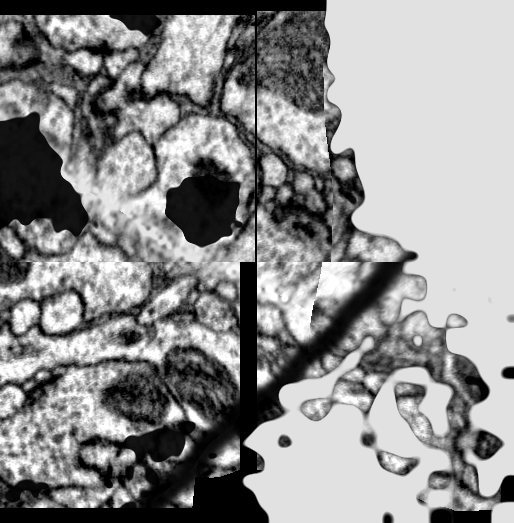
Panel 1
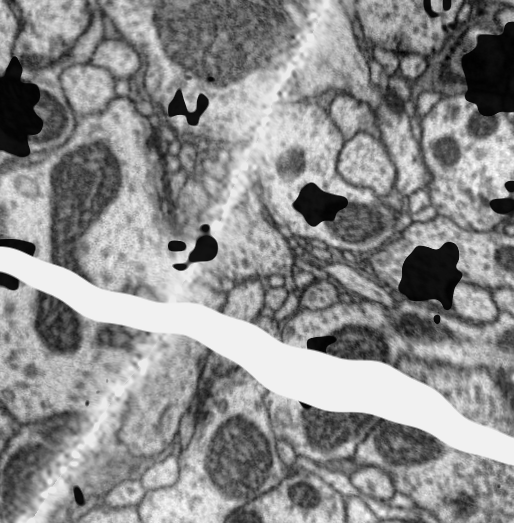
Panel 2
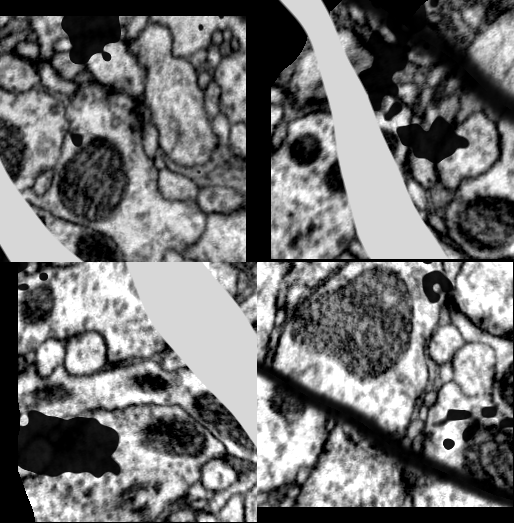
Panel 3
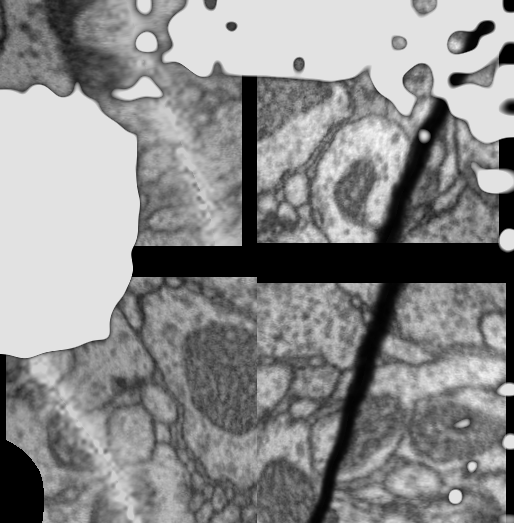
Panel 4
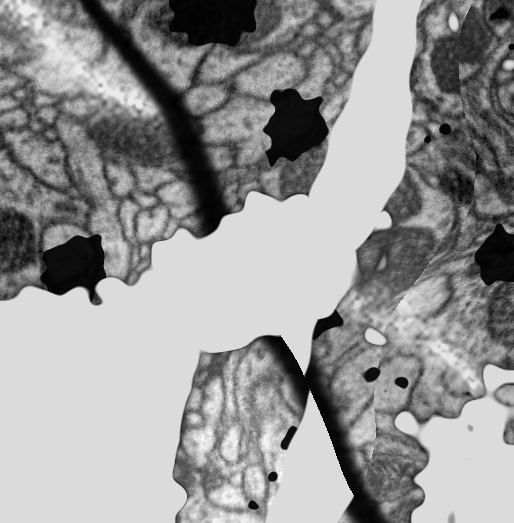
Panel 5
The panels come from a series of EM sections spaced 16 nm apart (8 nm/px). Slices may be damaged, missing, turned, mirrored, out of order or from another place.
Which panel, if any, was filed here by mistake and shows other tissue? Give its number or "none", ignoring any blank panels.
5

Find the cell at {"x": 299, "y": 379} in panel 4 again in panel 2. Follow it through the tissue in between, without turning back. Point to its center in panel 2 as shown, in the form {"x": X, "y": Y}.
{"x": 274, "y": 297}

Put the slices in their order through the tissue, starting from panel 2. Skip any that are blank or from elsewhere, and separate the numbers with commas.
2, 3, 1, 4

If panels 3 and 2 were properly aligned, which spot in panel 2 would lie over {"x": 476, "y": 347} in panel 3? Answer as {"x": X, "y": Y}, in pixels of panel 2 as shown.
{"x": 78, "y": 69}

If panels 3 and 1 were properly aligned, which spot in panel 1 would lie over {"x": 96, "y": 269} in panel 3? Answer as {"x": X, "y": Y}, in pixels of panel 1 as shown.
{"x": 84, "y": 257}

